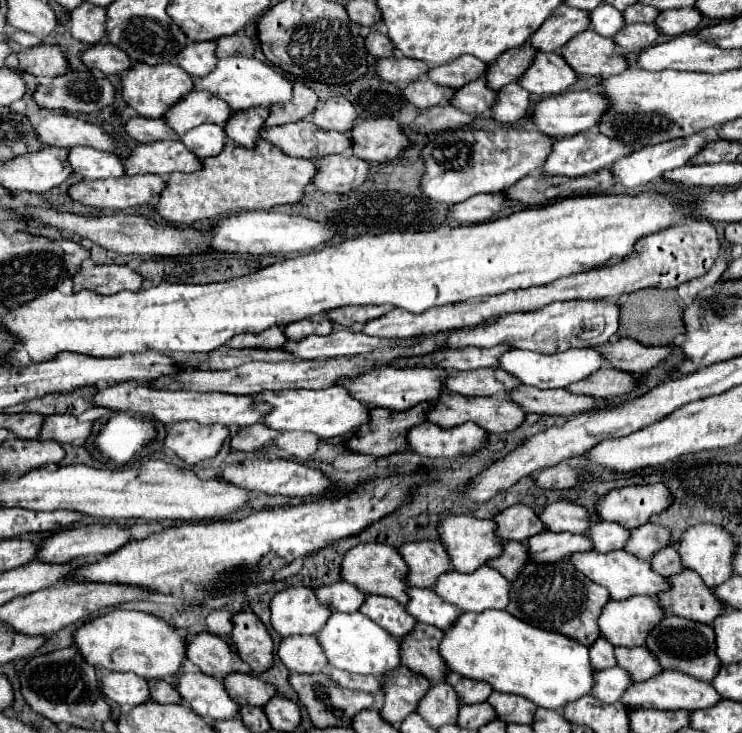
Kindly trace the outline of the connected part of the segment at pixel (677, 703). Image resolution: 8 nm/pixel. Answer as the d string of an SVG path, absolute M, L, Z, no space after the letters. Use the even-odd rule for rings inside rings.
M662 671L656 677L642 681L642 683L632 683L620 697L620 703L630 707L630 709L640 709L640 707L654 707L654 709L686 709L686 711L696 711L696 709L706 709L718 703L722 697L716 697L716 691L712 685L704 681L696 681L692 677L686 677L680 671Z

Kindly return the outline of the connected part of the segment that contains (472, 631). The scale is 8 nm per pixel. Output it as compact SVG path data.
M484 611L484 613L462 613L450 629L444 631L444 637L440 641L440 655L448 667L448 671L454 671L462 677L484 681L494 691L508 693L508 695L520 695L528 697L532 703L544 709L562 709L566 703L580 699L582 695L588 695L592 689L592 675L594 669L590 667L588 659L588 647L580 645L578 641L572 641L570 637L564 637L560 633L542 631L536 629L516 617L512 617L508 611Z

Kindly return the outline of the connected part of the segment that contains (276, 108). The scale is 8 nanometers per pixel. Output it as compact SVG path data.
M292 81L292 101L282 105L272 105L270 115L266 119L266 125L284 125L292 121L300 121L312 113L316 107L316 93L298 81Z

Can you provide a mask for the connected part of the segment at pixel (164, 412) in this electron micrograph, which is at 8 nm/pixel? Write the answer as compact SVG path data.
M124 381L124 383L116 383L112 387L104 387L96 393L94 403L100 407L110 407L114 411L132 411L132 413L144 413L150 415L154 419L160 419L162 423L170 425L174 421L198 421L202 425L212 425L212 423L220 423L220 425L254 425L258 421L262 421L264 415L268 415L272 411L272 405L266 401L254 403L254 397L250 395L230 395L230 393L188 393L188 391L156 391L150 389L148 383L140 383L140 381Z

